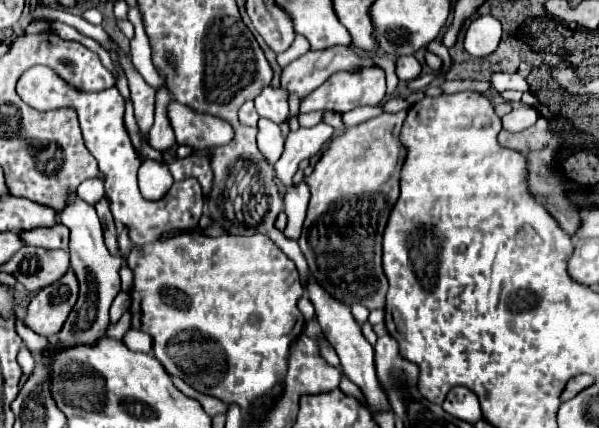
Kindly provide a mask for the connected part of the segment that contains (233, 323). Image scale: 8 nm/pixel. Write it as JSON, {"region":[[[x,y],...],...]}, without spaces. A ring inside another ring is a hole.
{"region":[[[36,65],[22,73],[16,91],[24,103],[40,111],[62,106],[76,109],[84,143],[90,155],[98,161],[98,167],[104,175],[106,199],[110,203],[114,221],[128,227],[128,235],[134,245],[126,261],[134,273],[134,283],[130,289],[132,329],[140,329],[152,337],[154,357],[164,365],[164,369],[170,375],[184,379],[192,389],[204,395],[212,395],[226,405],[236,403],[244,411],[254,401],[264,397],[276,383],[282,383],[288,369],[290,345],[296,339],[294,327],[298,323],[298,335],[304,329],[304,317],[296,307],[296,301],[304,295],[304,289],[300,285],[296,265],[282,253],[282,249],[278,249],[266,235],[236,235],[216,239],[202,235],[202,229],[198,227],[202,215],[202,189],[196,177],[176,181],[172,191],[168,191],[158,201],[142,197],[136,179],[140,155],[124,131],[124,97],[116,87],[98,93],[78,93],[62,83],[62,79],[52,69]],[[174,227],[180,227],[182,235],[162,241],[162,233],[168,233]]]}

